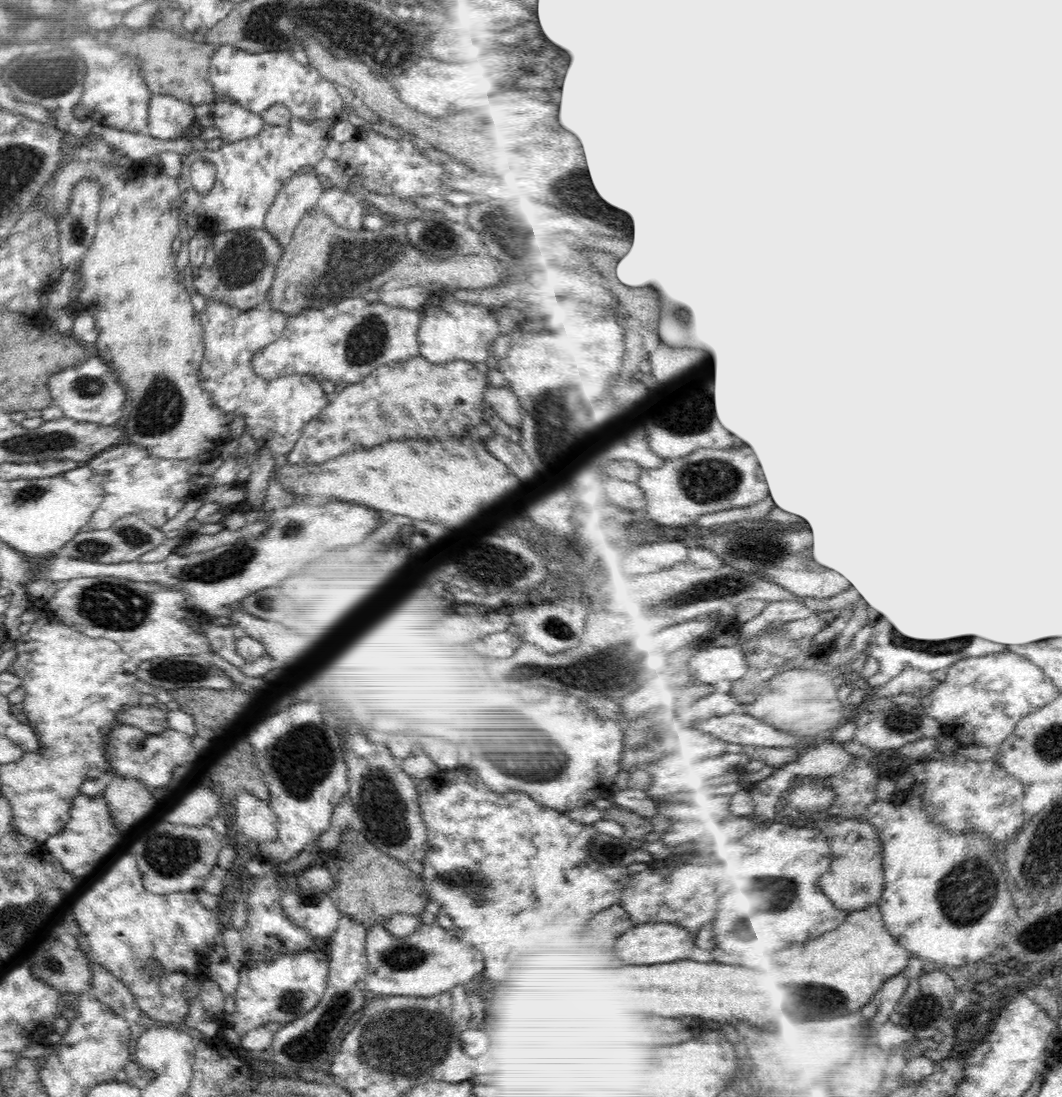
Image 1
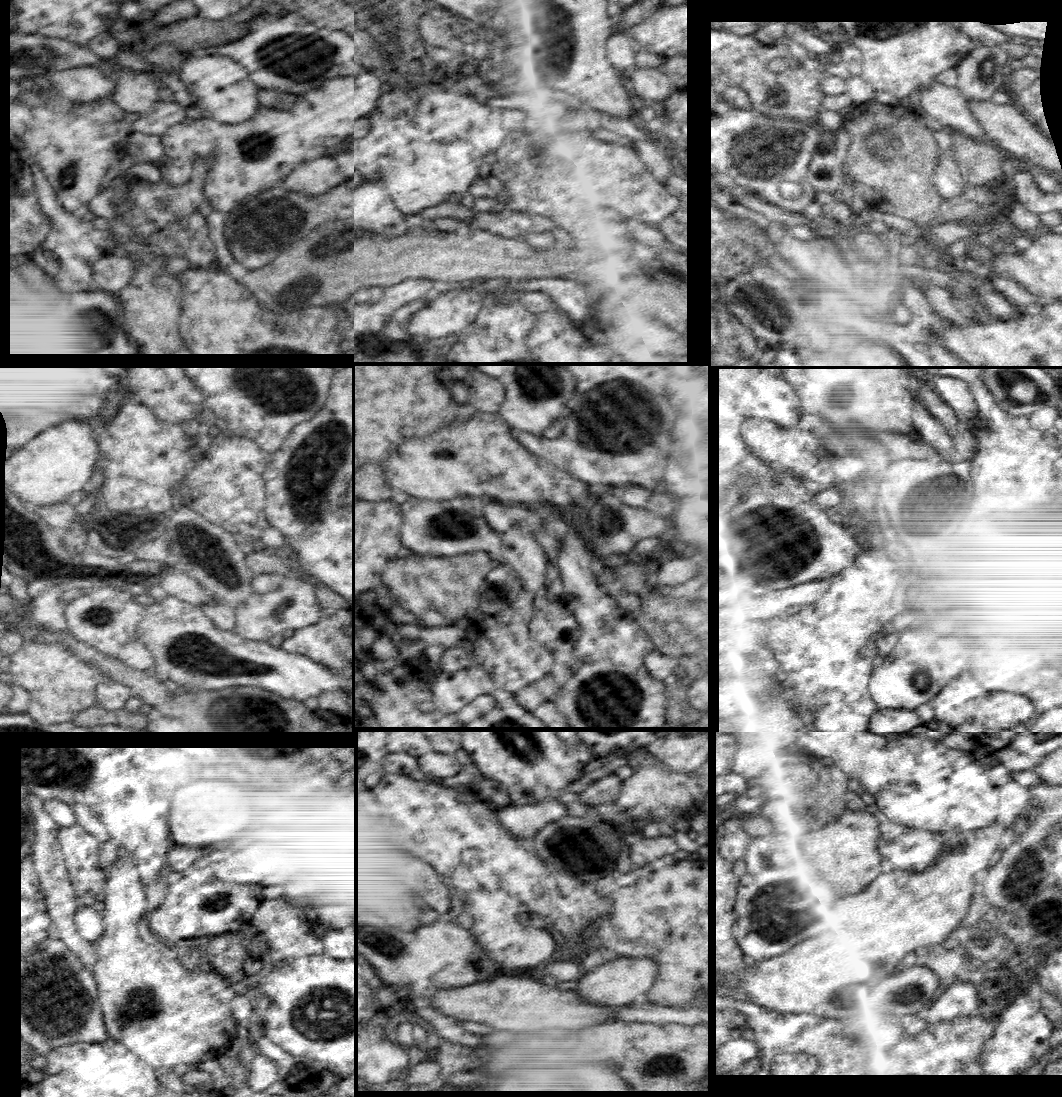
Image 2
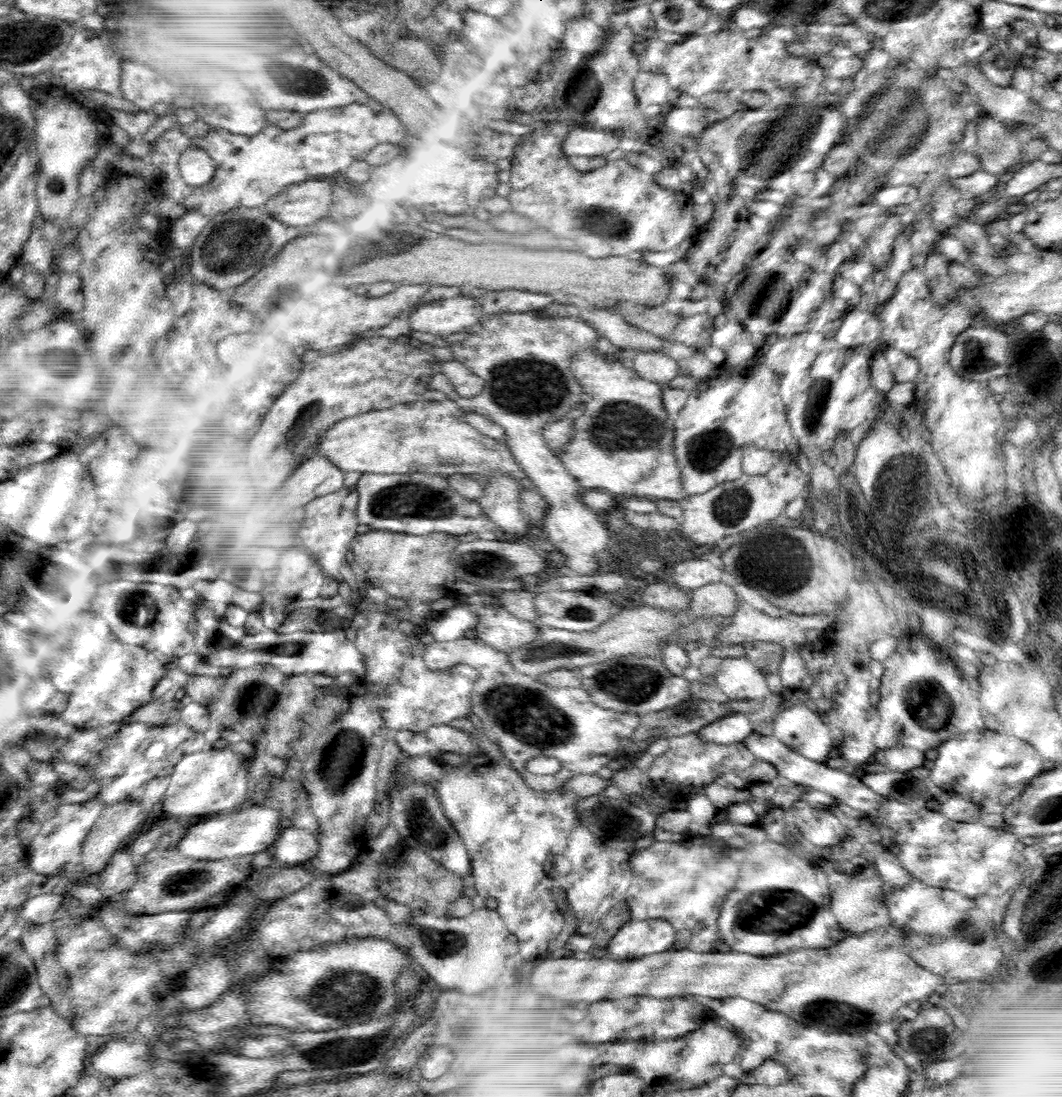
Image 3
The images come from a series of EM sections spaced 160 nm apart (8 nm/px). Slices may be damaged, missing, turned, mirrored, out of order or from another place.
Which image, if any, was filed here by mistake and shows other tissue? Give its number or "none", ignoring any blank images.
none

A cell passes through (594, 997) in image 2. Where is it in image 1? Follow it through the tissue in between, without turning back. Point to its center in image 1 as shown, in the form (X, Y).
(650, 944)

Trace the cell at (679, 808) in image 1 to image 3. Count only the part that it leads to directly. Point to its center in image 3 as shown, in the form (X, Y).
(702, 811)

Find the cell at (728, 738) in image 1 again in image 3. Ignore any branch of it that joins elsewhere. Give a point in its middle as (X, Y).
(970, 859)

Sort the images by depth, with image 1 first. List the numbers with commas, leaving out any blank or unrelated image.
1, 3, 2

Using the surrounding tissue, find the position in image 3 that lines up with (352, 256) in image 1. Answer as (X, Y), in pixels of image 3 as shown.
(360, 243)

